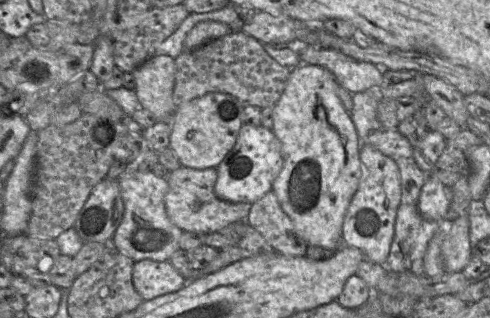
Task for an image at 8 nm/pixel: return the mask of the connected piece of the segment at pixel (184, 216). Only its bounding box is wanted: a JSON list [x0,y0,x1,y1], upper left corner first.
[164,166,249,234]

